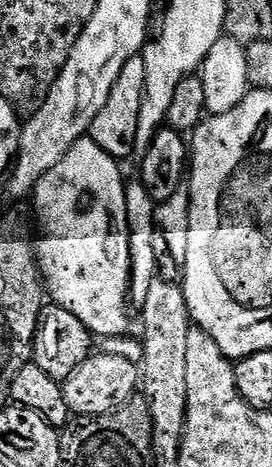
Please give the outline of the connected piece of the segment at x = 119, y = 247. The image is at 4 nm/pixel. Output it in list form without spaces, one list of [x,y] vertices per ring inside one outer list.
[[[84,136],[78,138],[69,148],[69,152],[65,152],[63,158],[41,176],[33,191],[35,218],[39,221],[40,232],[44,234],[44,238],[40,242],[38,239],[37,242],[37,261],[40,275],[45,283],[46,293],[54,305],[73,312],[73,316],[77,316],[77,320],[81,320],[81,324],[85,324],[92,335],[99,337],[100,334],[103,338],[115,338],[118,334],[126,332],[127,308],[129,309],[128,286],[131,282],[130,238],[126,218],[125,178],[119,175],[119,166],[120,163],[116,159],[109,157],[101,148],[97,148],[97,144],[92,138]]]

